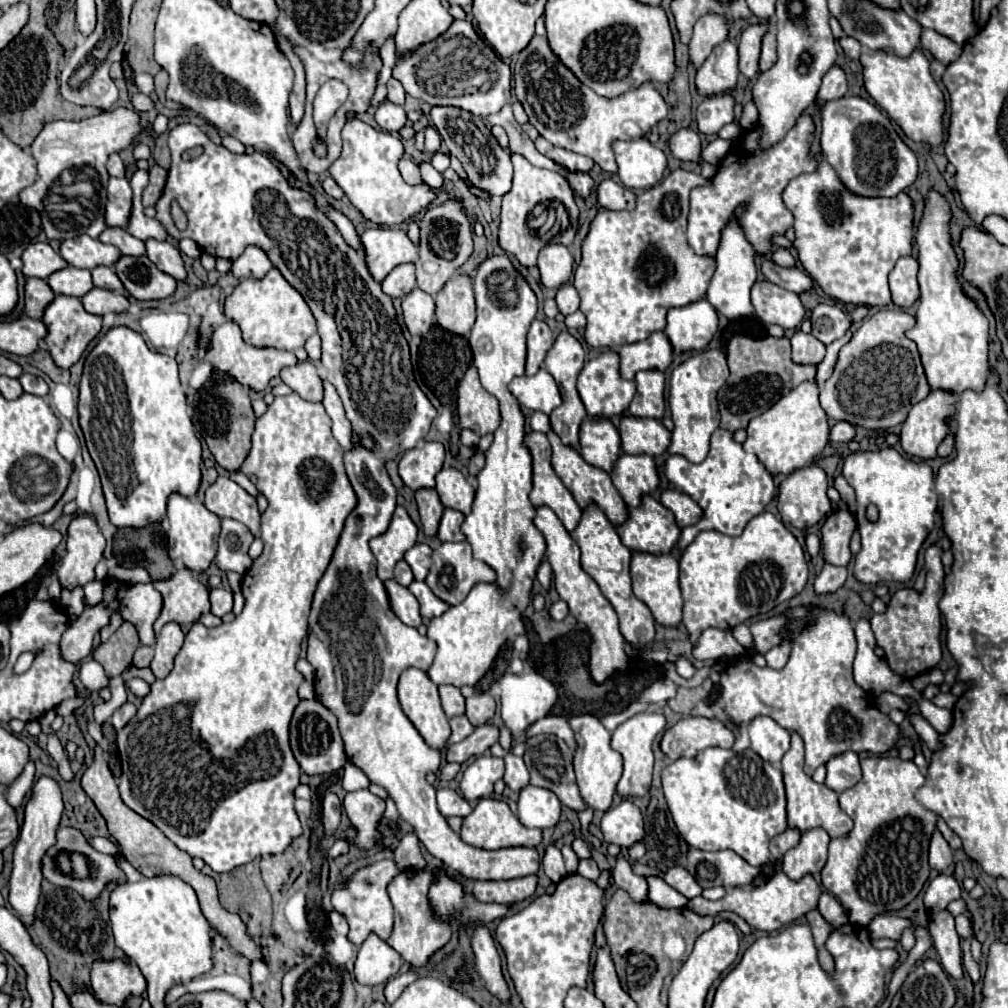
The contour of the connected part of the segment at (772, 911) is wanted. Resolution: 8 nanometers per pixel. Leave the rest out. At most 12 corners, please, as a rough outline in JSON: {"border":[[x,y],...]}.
{"border":[[779,871],[751,891],[719,901],[689,899],[697,915],[733,911],[753,929],[777,931],[817,907],[811,875]]}

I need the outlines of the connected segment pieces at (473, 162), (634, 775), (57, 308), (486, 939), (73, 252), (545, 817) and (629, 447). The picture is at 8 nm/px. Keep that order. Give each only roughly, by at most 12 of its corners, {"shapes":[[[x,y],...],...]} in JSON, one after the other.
{"shapes":[[[431,107],[431,123],[469,181],[511,189],[509,155],[483,119]],[[639,713],[611,735],[623,757],[619,797],[651,787],[653,739],[665,729],[659,713]],[[57,295],[43,315],[45,343],[61,369],[77,363],[101,317]],[[485,925],[473,929],[477,973],[487,991],[511,1005],[501,957]],[[89,235],[63,241],[69,265],[89,271],[121,259],[117,247]],[[527,785],[519,793],[525,827],[555,827],[561,803],[549,789]],[[625,415],[621,449],[629,455],[661,455],[671,433],[659,419]]]}

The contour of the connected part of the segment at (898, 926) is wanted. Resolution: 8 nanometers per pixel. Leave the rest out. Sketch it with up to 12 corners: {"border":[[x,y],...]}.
{"border":[[893,913],[877,915],[869,923],[871,939],[899,941],[911,919]]}

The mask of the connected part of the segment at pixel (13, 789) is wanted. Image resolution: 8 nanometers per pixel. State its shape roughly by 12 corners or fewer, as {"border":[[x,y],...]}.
{"border":[[29,761],[23,775],[9,787],[7,797],[13,809],[19,809],[25,793],[30,791],[35,764]]}

